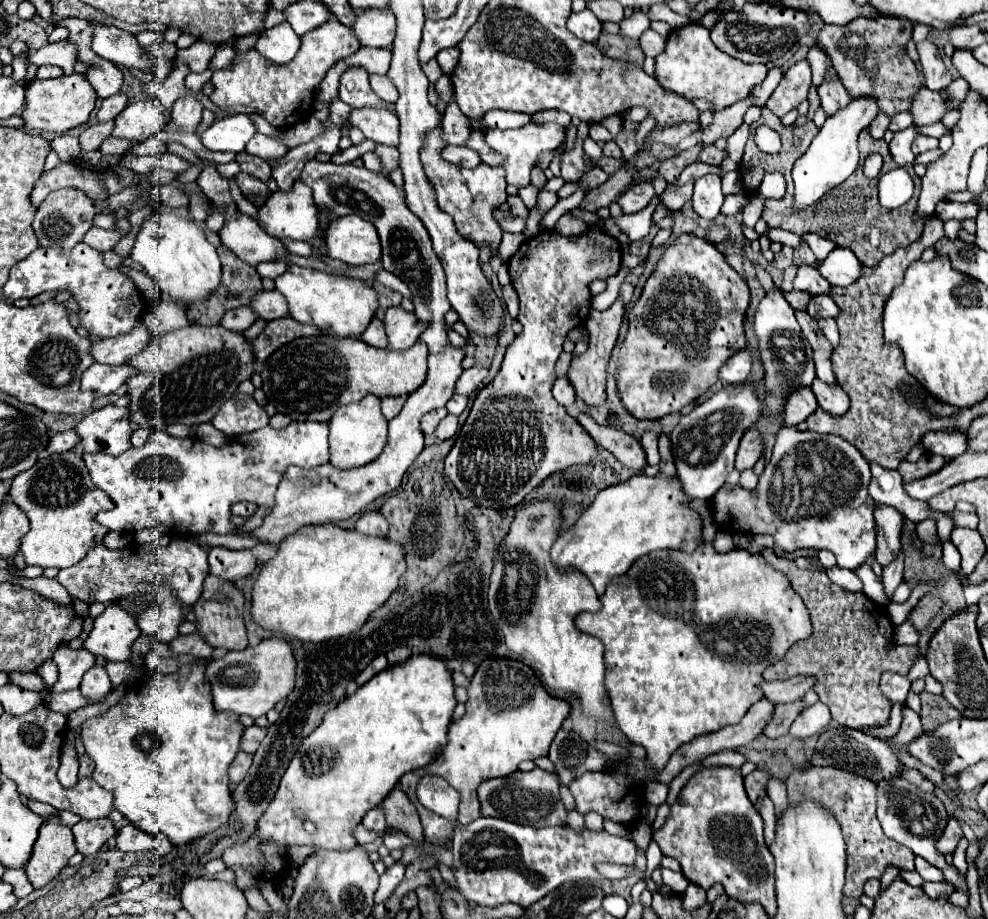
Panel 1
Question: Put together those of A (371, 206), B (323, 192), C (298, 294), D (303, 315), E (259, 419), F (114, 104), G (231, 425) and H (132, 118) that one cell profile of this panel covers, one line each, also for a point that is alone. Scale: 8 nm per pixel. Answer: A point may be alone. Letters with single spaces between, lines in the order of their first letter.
A B
C D
E G
F
H

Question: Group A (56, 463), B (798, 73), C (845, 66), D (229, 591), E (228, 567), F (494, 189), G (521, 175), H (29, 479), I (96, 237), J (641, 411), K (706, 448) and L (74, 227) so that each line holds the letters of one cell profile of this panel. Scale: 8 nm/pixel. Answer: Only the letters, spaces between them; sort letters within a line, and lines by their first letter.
A H
B
C
D
E
F
G
I
J
K
L

